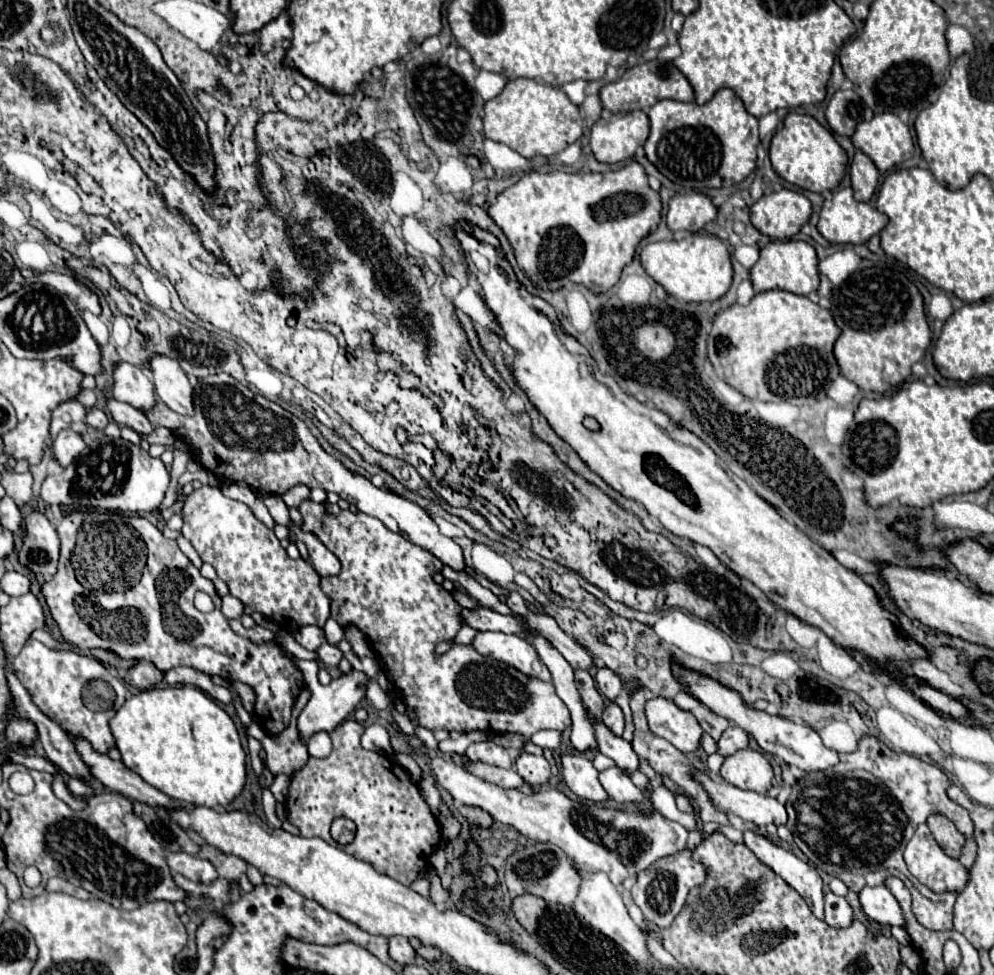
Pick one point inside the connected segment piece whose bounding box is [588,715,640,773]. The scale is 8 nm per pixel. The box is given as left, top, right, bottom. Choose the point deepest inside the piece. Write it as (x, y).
(620, 751)

